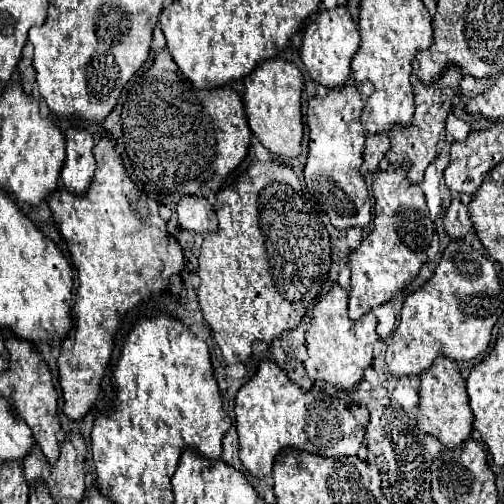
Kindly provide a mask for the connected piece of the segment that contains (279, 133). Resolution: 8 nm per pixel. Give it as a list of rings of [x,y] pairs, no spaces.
[[[271,59],[259,65],[251,75],[243,79],[245,83],[245,113],[253,135],[267,147],[273,155],[281,159],[297,159],[301,155],[303,141],[303,115],[301,115],[301,93],[303,75],[301,71],[283,59]]]

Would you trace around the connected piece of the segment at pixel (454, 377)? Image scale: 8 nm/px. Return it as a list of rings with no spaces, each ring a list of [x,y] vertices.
[[[437,357],[433,367],[421,377],[417,425],[421,431],[437,437],[447,449],[459,449],[471,437],[473,413],[469,407],[469,395],[465,389],[465,381],[455,361],[447,357]]]

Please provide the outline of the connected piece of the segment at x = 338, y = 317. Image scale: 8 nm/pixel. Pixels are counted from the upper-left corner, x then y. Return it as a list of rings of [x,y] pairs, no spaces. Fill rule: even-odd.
[[[333,285],[327,293],[323,291],[321,297],[311,305],[307,315],[307,361],[305,371],[307,377],[315,381],[325,381],[343,389],[355,389],[355,385],[363,379],[367,367],[371,367],[373,347],[379,341],[375,333],[377,319],[373,313],[363,315],[359,321],[351,321],[347,317],[347,297],[349,293],[339,285]]]

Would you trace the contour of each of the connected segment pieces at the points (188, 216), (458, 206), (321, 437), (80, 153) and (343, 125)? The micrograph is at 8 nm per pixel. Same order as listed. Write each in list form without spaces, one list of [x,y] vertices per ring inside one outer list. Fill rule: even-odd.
[[[199,197],[179,199],[177,215],[185,231],[193,231],[201,235],[217,231],[217,217],[207,199],[199,199]]]
[[[457,199],[451,201],[451,207],[447,209],[443,223],[445,223],[445,233],[451,239],[465,239],[465,235],[469,235],[471,227],[473,227],[471,221],[469,221],[467,207]]]
[[[265,361],[253,379],[243,385],[235,397],[235,421],[239,435],[239,459],[255,479],[271,475],[277,455],[285,449],[319,453],[327,459],[357,455],[363,445],[365,429],[355,421],[347,407],[347,395],[341,389],[327,391],[315,387],[311,393],[291,383],[275,361]]]
[[[69,129],[65,141],[67,141],[67,159],[61,171],[61,183],[69,193],[83,197],[91,187],[95,171],[93,137],[85,129]]]
[[[347,83],[343,89],[329,91],[323,99],[309,99],[309,157],[305,165],[305,183],[307,191],[319,201],[335,229],[365,229],[371,223],[371,201],[359,171],[365,147],[361,111],[363,103],[371,97],[371,91],[371,83],[363,83],[363,91],[357,83]]]

